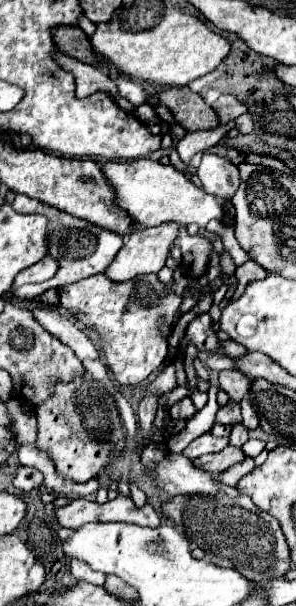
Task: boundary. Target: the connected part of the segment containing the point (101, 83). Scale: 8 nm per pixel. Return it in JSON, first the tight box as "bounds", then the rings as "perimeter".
{"bounds":[55,50,135,112],"perimeter":[[[59,50],[55,52],[55,56],[57,56],[55,60],[59,62],[59,66],[75,76],[75,80],[77,80],[77,96],[79,96],[79,98],[85,98],[85,96],[89,96],[89,94],[93,94],[93,92],[105,92],[105,94],[109,94],[123,110],[127,110],[127,112],[133,112],[133,110],[135,110],[135,106],[133,106],[127,98],[119,96],[115,82],[113,82],[101,68],[91,66],[91,64],[85,64],[85,62],[79,62],[79,60],[71,58],[71,56],[65,56],[65,54],[59,52]]]}

